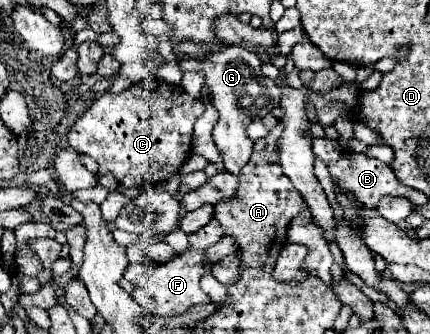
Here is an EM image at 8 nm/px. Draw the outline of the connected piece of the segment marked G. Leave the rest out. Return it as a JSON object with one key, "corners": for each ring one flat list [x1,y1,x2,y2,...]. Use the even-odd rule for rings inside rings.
{"corners":[[229,45,223,51,211,55,207,61,198,62,194,59,185,59,179,61,179,67,182,71,195,72,199,69,205,73,205,83,211,87,211,105,219,111,219,121,213,129,213,141,225,161,225,169,239,177,253,149,253,141,247,135,247,125,271,113,271,109,279,107,281,89,277,89,275,83,261,73,259,57,239,45]]}

